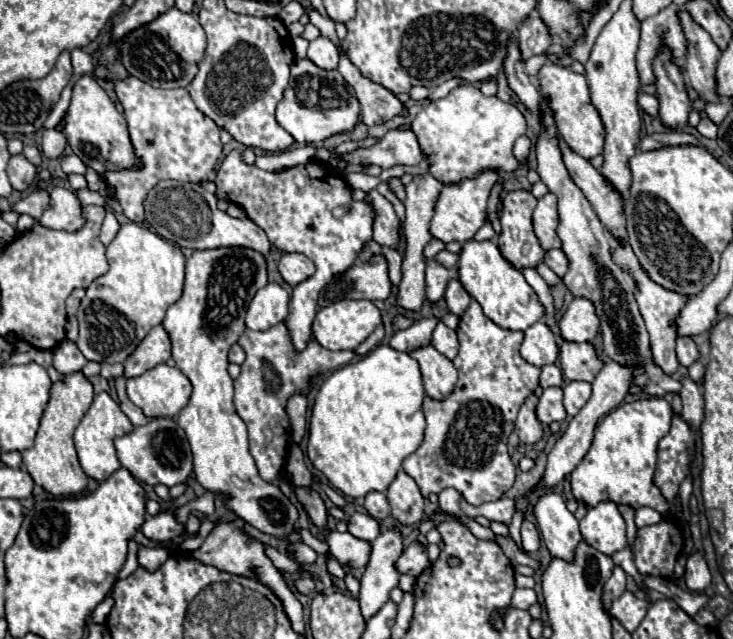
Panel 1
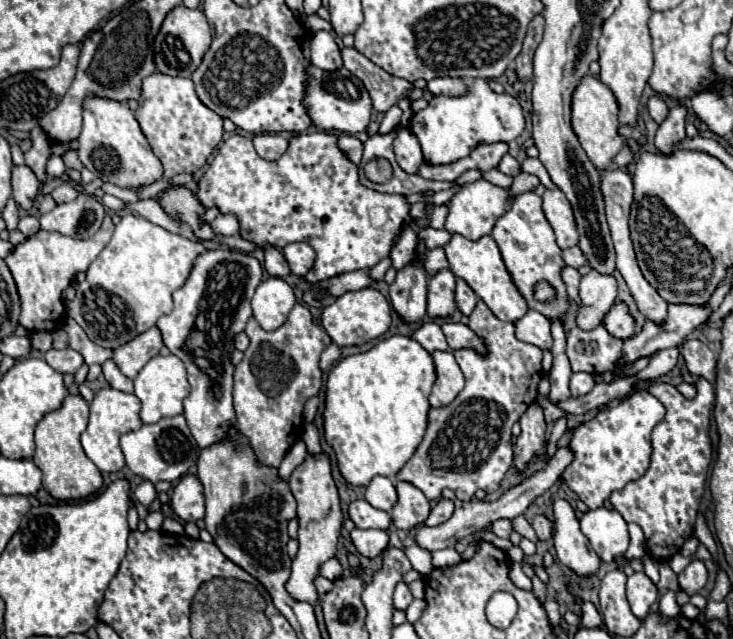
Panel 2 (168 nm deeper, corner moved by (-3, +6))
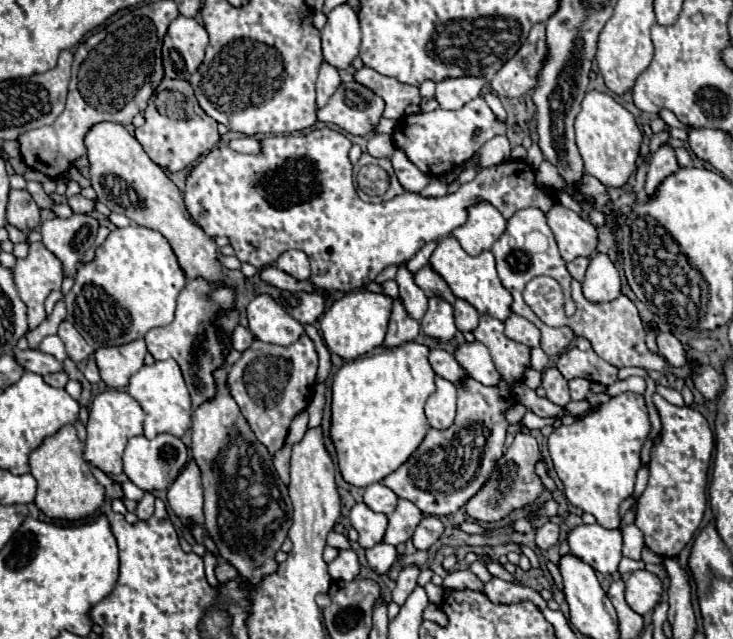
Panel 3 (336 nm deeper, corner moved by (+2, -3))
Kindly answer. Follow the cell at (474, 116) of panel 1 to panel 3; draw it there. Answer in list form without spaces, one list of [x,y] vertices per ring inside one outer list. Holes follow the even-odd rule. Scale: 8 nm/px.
[[[482,97],[472,99],[458,111],[434,109],[430,113],[406,115],[394,131],[394,143],[398,149],[406,151],[408,159],[428,177],[442,177],[470,159],[488,139],[496,135],[506,135],[506,123],[500,121]]]

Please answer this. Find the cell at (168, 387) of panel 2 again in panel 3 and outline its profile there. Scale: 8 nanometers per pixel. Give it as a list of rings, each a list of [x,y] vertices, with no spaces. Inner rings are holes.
[[[174,359],[156,361],[152,367],[142,367],[138,373],[132,375],[128,383],[128,393],[138,401],[142,411],[146,413],[144,419],[144,435],[148,439],[160,435],[160,433],[172,433],[176,437],[182,437],[184,431],[192,423],[192,411],[190,411],[190,395],[186,389],[186,383],[182,379],[180,367]]]

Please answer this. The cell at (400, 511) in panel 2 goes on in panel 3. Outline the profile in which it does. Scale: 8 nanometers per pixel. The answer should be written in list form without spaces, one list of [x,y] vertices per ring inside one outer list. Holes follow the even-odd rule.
[[[398,499],[396,511],[388,517],[388,529],[386,529],[384,541],[390,545],[406,543],[414,535],[414,529],[422,521],[422,517],[424,517],[422,511],[412,501]]]

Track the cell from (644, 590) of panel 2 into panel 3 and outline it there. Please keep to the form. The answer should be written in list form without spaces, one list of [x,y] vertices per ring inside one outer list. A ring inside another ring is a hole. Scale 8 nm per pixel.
[[[634,571],[626,579],[626,603],[638,615],[654,611],[660,601],[662,583],[650,571]]]

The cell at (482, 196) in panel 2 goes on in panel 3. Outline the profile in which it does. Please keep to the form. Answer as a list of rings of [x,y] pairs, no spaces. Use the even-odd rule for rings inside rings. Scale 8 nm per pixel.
[[[480,201],[468,207],[468,221],[452,235],[458,239],[468,255],[478,255],[490,249],[494,241],[504,233],[504,229],[506,227],[502,213],[494,205]]]

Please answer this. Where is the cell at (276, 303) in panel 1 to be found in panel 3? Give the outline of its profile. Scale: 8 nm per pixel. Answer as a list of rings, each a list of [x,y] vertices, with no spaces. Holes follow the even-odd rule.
[[[266,293],[254,297],[246,307],[246,313],[252,335],[264,343],[290,345],[304,331],[304,327]]]

